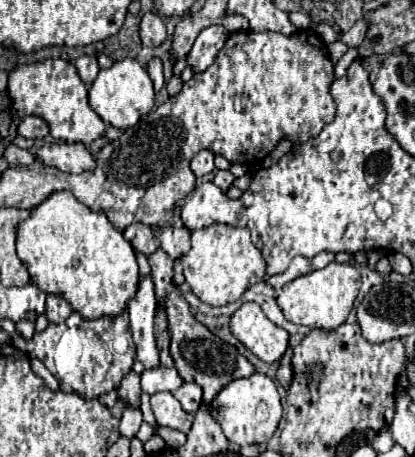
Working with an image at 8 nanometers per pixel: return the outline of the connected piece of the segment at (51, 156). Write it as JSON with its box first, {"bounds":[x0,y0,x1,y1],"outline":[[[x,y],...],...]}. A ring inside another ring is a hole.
{"bounds":[36,142,96,174],"outline":[[[66,142],[44,144],[36,152],[36,158],[40,160],[42,166],[54,166],[70,174],[80,174],[84,170],[92,172],[92,168],[96,168],[96,160],[84,144],[66,144]]]}

